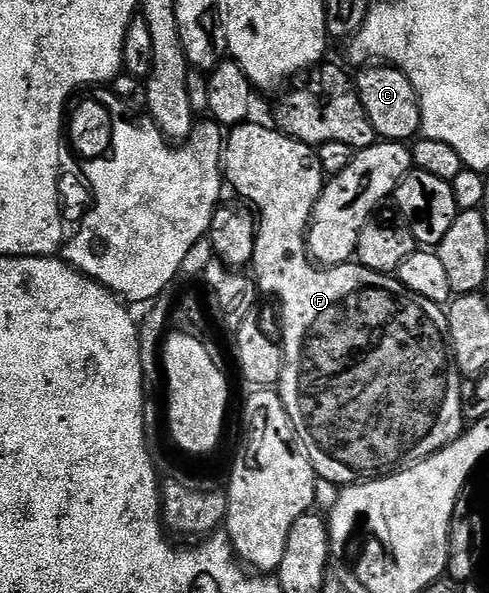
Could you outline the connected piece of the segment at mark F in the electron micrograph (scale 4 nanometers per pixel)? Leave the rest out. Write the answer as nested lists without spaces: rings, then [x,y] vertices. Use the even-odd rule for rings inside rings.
[[[247,121],[237,127],[229,128],[224,139],[224,179],[235,191],[239,200],[245,201],[256,212],[257,235],[252,262],[252,278],[263,296],[271,295],[278,302],[276,314],[282,328],[282,376],[276,384],[276,390],[284,401],[284,409],[310,454],[314,473],[320,479],[327,479],[339,485],[361,483],[368,479],[376,479],[391,474],[403,465],[427,459],[432,453],[444,449],[452,441],[456,441],[464,430],[462,413],[463,376],[459,375],[454,363],[454,352],[450,350],[450,330],[446,320],[443,304],[428,301],[428,297],[420,297],[420,293],[412,293],[393,274],[381,275],[363,267],[357,261],[341,263],[335,267],[315,265],[306,250],[306,230],[310,227],[310,218],[314,212],[316,201],[324,186],[324,172],[318,160],[317,150],[309,143],[294,139],[277,126],[265,127],[262,123]]]

